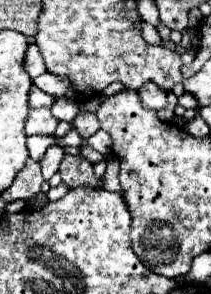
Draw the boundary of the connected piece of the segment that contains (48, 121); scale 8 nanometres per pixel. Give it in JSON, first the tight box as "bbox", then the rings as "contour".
{"bbox":[26,107,58,135],"contour":[[[48,107],[42,109],[30,109],[26,117],[26,135],[54,135],[58,125],[58,119],[52,117]]]}

